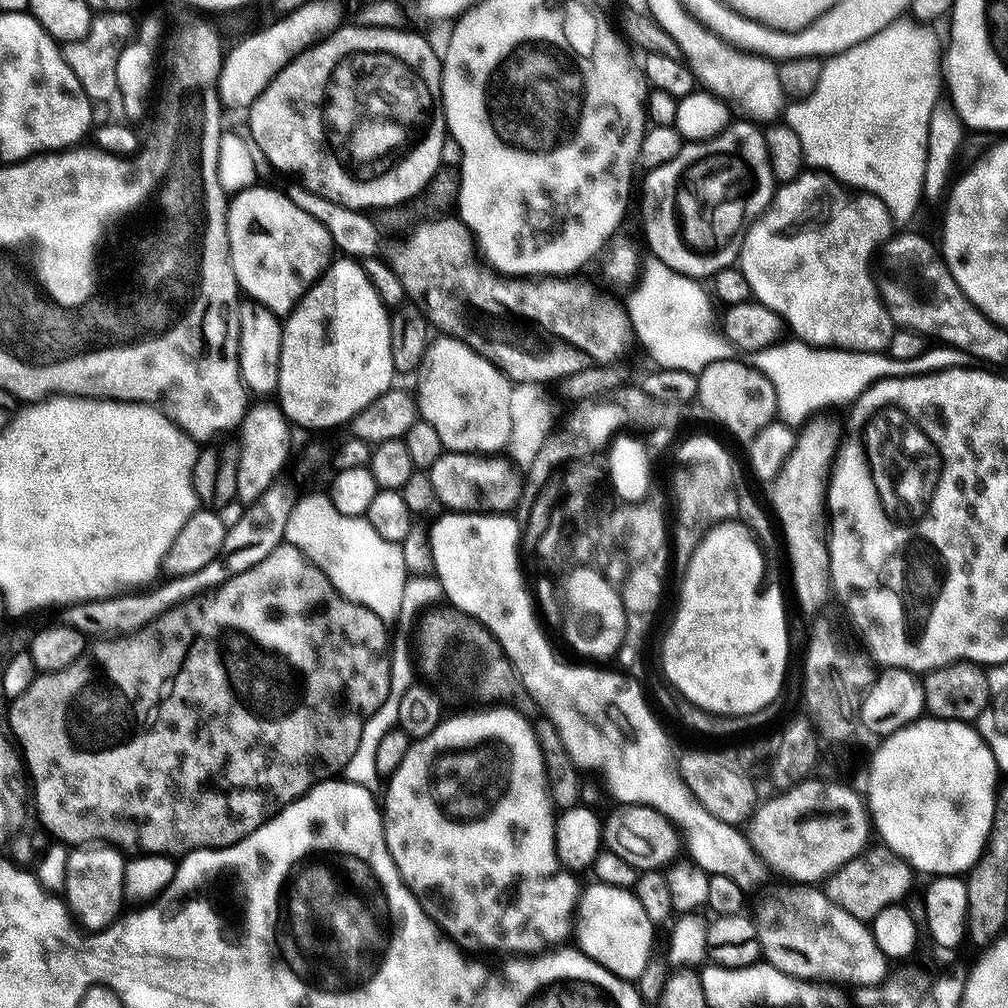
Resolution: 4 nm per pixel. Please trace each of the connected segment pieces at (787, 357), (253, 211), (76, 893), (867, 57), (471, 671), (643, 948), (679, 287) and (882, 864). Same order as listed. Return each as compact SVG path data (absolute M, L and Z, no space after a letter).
M795 338L785 339L764 352L753 352L750 356L752 367L759 370L774 386L776 411L779 419L789 426L803 426L813 414L832 410L835 404L851 405L868 389L868 385L877 380L888 380L899 376L913 375L914 368L907 360L899 360L884 352L849 352L846 348L814 348L810 344Z
M253 186L243 188L228 201L228 249L236 285L245 297L264 305L275 316L287 317L312 285L323 276L334 259L334 245L322 222L297 206L283 191Z
M102 843L87 846L76 846L68 853L66 862L66 882L64 883L63 899L69 912L72 913L77 925L89 933L109 928L121 915L126 904L124 894L125 853Z
M901 18L874 38L858 42L850 50L824 60L822 78L814 94L805 100L793 100L782 113L783 123L798 134L802 154L809 169L827 172L852 190L877 196L886 206L893 221L908 226L920 208L926 174L926 134L930 114L942 92L942 44L936 41L927 23L915 18Z
M433 606L419 617L414 640L414 652L422 652L424 658L430 658L430 672L436 672L436 662L440 658L440 652L446 642L456 642L456 685L451 691L455 695L465 696L473 700L476 706L507 706L516 712L528 717L528 710L522 710L520 704L522 698L532 700L532 696L526 690L526 686L520 681L520 675L516 673L508 655L502 650L502 646L494 638L492 631L479 624L473 616L467 616L462 610L451 606Z
M589 883L580 893L580 899L574 913L574 944L598 966L618 974L618 978L636 982L649 961L654 943L652 932L654 925L646 918L635 891Z
M649 255L647 259L639 269L626 307L635 339L652 355L651 363L698 374L710 362L733 359L734 349L718 327L705 285L703 288L699 279L670 270L657 256Z
M872 846L827 877L826 894L842 910L846 910L846 914L854 914L854 918L871 922L883 908L903 901L903 896L912 888L912 876L913 869L903 858L883 846Z

